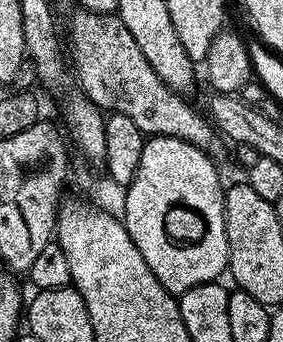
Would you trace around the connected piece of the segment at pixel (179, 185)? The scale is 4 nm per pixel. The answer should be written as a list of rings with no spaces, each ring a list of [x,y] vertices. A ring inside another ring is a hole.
[[[151,136],[140,154],[134,181],[125,189],[124,223],[136,250],[144,254],[148,270],[156,274],[160,286],[181,294],[192,286],[213,284],[227,271],[230,263],[228,234],[224,230],[224,183],[218,177],[219,165],[196,146],[171,136]]]

